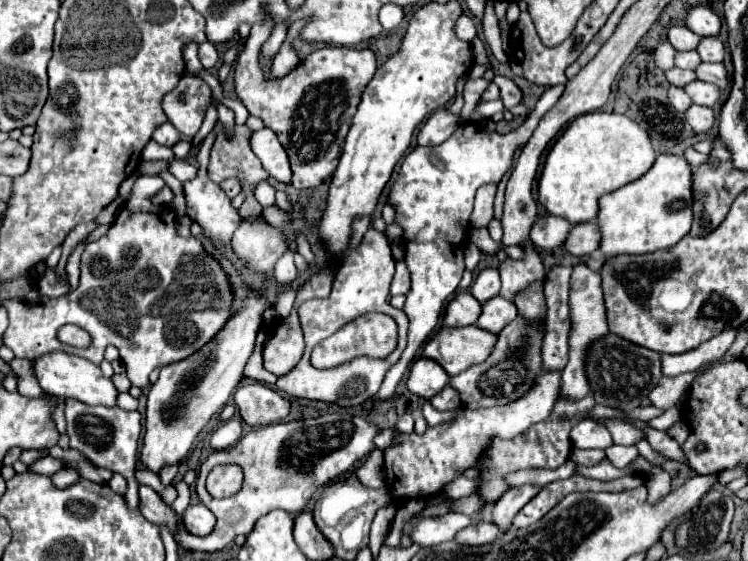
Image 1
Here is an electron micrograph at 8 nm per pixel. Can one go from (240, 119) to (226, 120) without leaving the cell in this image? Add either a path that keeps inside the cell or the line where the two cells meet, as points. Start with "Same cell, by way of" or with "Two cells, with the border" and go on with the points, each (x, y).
Two cells, with the border (219, 101), (222, 104), (224, 104), (224, 106), (227, 106), (228, 108), (230, 108), (230, 110), (234, 111), (236, 124)

